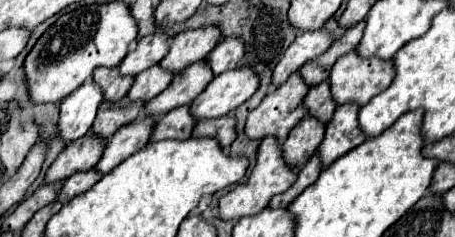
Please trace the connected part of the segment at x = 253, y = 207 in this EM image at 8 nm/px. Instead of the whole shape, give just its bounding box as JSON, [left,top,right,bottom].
[219,135,297,221]

